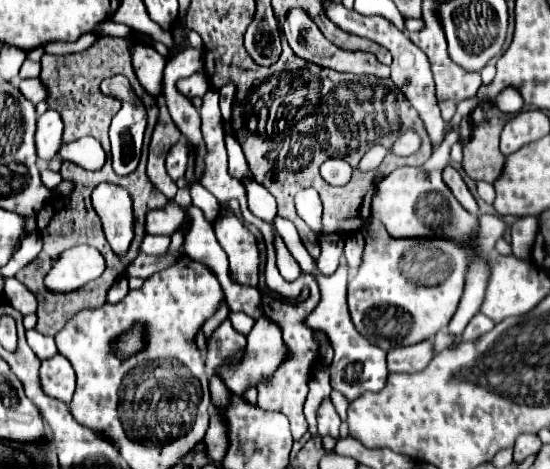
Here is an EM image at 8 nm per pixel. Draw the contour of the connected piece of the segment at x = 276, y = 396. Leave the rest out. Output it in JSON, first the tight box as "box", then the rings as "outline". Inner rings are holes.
{"box":[258,285,320,439],"outline":[[[312,285],[312,287],[314,289],[310,289],[310,297],[306,301],[302,301],[302,303],[286,301],[282,297],[272,297],[270,293],[260,291],[264,315],[270,321],[278,323],[288,353],[286,353],[286,359],[278,365],[276,373],[272,373],[272,375],[268,375],[266,379],[260,381],[260,385],[258,385],[258,407],[266,409],[266,411],[280,411],[280,413],[284,413],[290,419],[290,429],[292,429],[292,437],[294,439],[300,439],[304,435],[304,431],[308,431],[302,407],[304,407],[304,399],[306,399],[306,393],[308,393],[308,381],[312,377],[314,365],[320,359],[320,353],[316,349],[316,337],[312,337],[314,329],[306,325],[306,317],[310,315],[310,311],[314,311],[314,307],[320,301],[318,285]]]}

